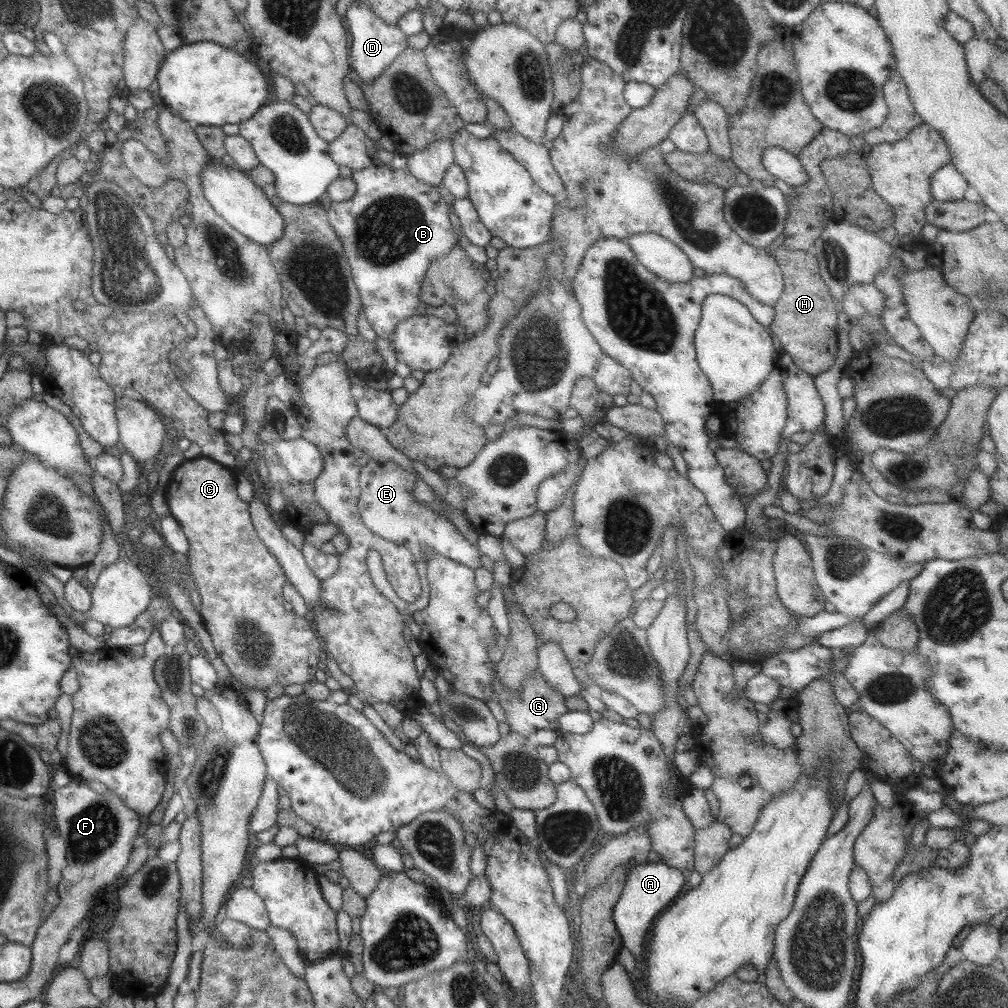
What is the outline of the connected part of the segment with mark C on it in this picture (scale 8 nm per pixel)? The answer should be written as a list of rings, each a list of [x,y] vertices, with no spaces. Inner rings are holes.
[[[203,456],[185,459],[170,473],[164,488],[168,510],[187,537],[188,548],[179,555],[185,560],[185,574],[189,573],[199,591],[199,608],[202,624],[212,645],[227,669],[232,681],[247,688],[265,690],[273,685],[305,685],[314,680],[321,652],[320,637],[313,630],[313,622],[285,610],[281,588],[288,580],[277,559],[263,545],[255,533],[247,502],[239,499],[236,482],[239,474],[218,462]]]

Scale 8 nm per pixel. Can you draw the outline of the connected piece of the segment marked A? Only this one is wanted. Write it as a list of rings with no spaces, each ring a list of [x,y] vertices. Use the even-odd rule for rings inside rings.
[[[637,861],[631,866],[627,878],[612,908],[612,919],[622,940],[622,947],[629,953],[642,956],[645,953],[647,936],[651,932],[655,918],[663,912],[681,892],[685,878],[679,869],[667,866],[663,862]]]

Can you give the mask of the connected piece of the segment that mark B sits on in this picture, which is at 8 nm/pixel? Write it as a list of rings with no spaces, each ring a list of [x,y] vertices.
[[[377,161],[361,170],[352,171],[350,177],[355,181],[356,188],[352,198],[331,203],[326,216],[342,242],[343,252],[353,272],[352,280],[360,296],[360,306],[363,306],[363,314],[375,335],[391,343],[397,322],[409,316],[433,315],[453,324],[456,320],[453,309],[447,305],[428,306],[419,299],[421,282],[430,263],[458,244],[457,235],[448,218],[452,210],[438,194],[438,188],[415,179],[405,169],[394,169]]]

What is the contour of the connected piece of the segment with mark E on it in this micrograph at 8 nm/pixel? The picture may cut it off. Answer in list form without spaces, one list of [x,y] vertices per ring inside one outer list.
[[[373,458],[368,459],[366,465],[360,467],[358,484],[360,487],[360,495],[357,500],[356,507],[359,511],[361,522],[374,534],[383,538],[383,540],[391,541],[399,546],[405,546],[413,558],[415,558],[415,568],[419,574],[419,582],[421,582],[421,592],[417,600],[406,603],[400,600],[393,590],[389,581],[386,579],[383,570],[380,554],[375,550],[370,550],[366,556],[366,567],[368,568],[371,582],[373,586],[383,594],[389,602],[395,605],[395,608],[402,614],[412,614],[417,610],[421,610],[427,606],[429,600],[428,580],[427,580],[427,556],[423,554],[425,547],[431,547],[435,553],[447,557],[452,561],[461,563],[475,570],[481,566],[479,552],[475,545],[471,545],[460,533],[455,529],[451,521],[434,510],[431,510],[427,504],[419,502],[411,488],[416,482],[417,476],[413,473],[407,473],[399,468],[393,462],[375,462]]]

